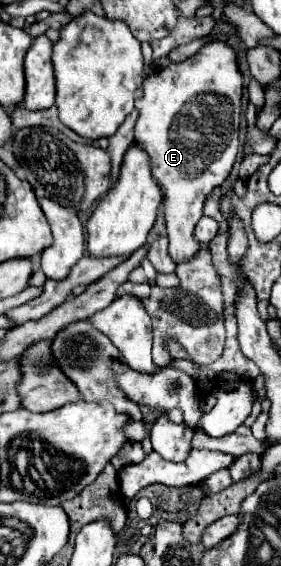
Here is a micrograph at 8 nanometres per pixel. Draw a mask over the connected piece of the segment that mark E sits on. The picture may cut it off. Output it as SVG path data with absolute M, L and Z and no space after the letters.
M206 43L194 57L170 63L164 69L156 69L144 81L144 97L136 101L140 113L136 121L136 141L144 145L152 161L152 177L164 195L164 221L170 239L170 257L180 263L192 257L200 247L194 239L194 227L202 217L204 201L220 187L236 161L238 153L238 127L240 127L240 101L242 101L242 73L236 63L236 51L228 43Z

